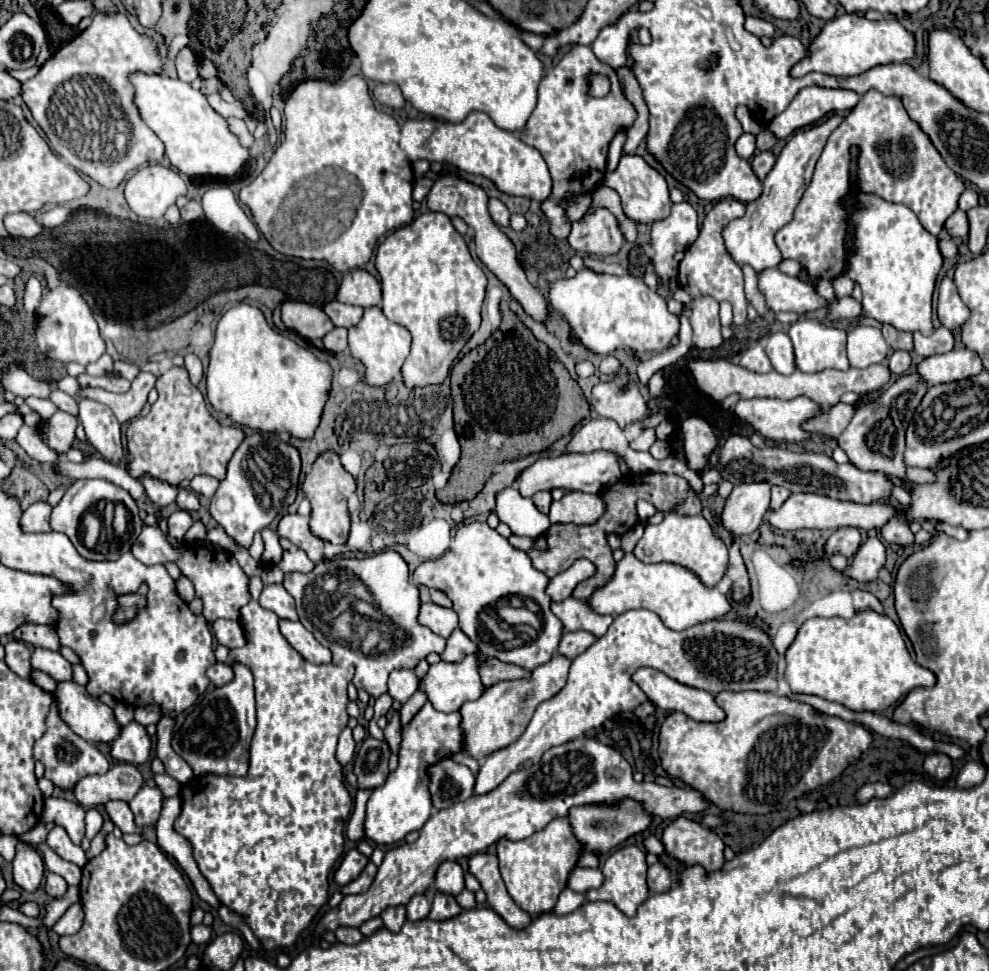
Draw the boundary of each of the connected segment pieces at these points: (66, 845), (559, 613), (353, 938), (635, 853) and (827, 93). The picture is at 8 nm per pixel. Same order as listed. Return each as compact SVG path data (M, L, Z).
M53 826L53 830L51 830L49 836L47 836L47 846L49 846L55 854L59 854L63 860L69 860L69 862L73 862L73 864L77 864L77 866L85 866L85 862L87 862L85 852L81 850L81 846L73 844L73 842L69 840L67 832L65 832L61 826Z
M567 598L563 602L553 602L551 604L553 614L563 622L567 632L573 630L587 630L591 634L595 634L597 638L603 636L607 632L607 628L613 622L613 616L609 614L597 614L587 600L577 600L577 598Z
M339 926L335 930L335 936L343 944L357 944L363 940L363 934L359 932L359 928L349 928L349 926Z
M623 846L617 852L613 852L605 864L603 864L603 876L605 882L601 888L597 890L589 890L585 896L589 902L593 900L605 900L605 902L613 902L617 904L617 908L621 908L621 912L625 912L627 916L633 916L633 912L637 912L637 906L641 902L647 900L649 896L649 888L647 888L647 860L645 860L645 852L637 846Z
M819 86L803 88L789 104L789 108L783 114L779 114L767 128L777 138L787 138L795 130L815 124L829 112L853 110L859 100L861 100L861 94L853 90L843 90L843 88L831 90L831 88L819 88Z

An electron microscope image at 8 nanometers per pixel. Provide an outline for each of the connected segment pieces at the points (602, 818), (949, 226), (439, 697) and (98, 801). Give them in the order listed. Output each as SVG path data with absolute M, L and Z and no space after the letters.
M623 798L621 802L615 802L615 804L583 804L583 806L575 806L575 808L569 810L567 820L571 824L571 830L573 830L575 838L583 844L585 852L607 854L615 846L623 844L627 838L645 832L653 822L653 814L647 812L641 802L637 802L633 798Z
M955 210L945 222L945 230L949 232L951 238L965 238L969 234L967 214L963 210Z
M471 654L457 664L439 662L429 666L419 688L427 692L429 702L439 712L459 710L463 702L477 700L485 692L479 674L479 656Z
M119 762L107 774L87 776L77 782L75 798L85 808L95 808L111 800L129 802L141 790L143 776L133 764Z

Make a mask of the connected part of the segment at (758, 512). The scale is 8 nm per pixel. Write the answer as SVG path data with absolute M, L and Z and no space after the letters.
M739 484L725 500L723 528L735 536L751 534L769 512L769 484Z

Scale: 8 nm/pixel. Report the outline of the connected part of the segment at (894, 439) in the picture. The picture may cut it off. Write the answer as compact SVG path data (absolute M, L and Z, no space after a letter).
M907 372L899 376L893 384L885 386L877 402L867 402L859 406L849 426L837 438L837 444L847 452L849 462L865 472L875 470L891 478L905 480L905 462L903 462L905 430L925 392L927 382L917 372Z

